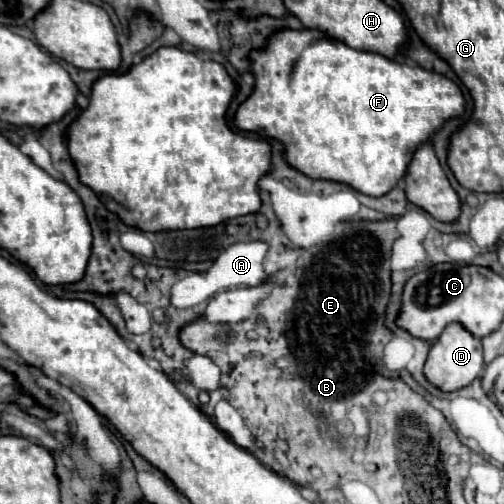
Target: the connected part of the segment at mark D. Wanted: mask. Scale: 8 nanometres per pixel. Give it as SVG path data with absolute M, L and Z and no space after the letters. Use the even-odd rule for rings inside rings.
M450 323L442 331L442 335L434 341L430 355L428 355L428 361L424 365L424 375L428 377L430 383L440 387L442 391L456 391L456 389L470 385L482 373L482 367L484 367L482 339L478 339L470 331L466 331L464 325Z

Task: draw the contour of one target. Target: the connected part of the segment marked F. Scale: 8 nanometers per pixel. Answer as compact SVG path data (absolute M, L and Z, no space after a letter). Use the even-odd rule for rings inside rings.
M280 29L268 37L268 43L264 49L252 49L248 59L250 59L250 73L254 75L254 89L248 95L248 99L244 103L240 103L240 107L234 115L234 125L242 131L258 133L264 139L278 139L284 145L284 159L294 169L302 171L306 177L346 183L364 195L372 195L372 197L374 195L386 195L386 191L390 191L390 187L394 187L402 179L402 175L406 173L406 163L410 163L410 155L414 155L414 151L422 143L428 143L430 135L436 129L440 129L446 119L464 113L464 97L462 97L460 87L454 81L446 79L444 75L434 73L434 71L426 71L414 63L386 59L384 55L378 55L378 53L354 51L352 47L346 47L344 43L328 39L328 37L320 35L320 31L314 31L314 29Z

